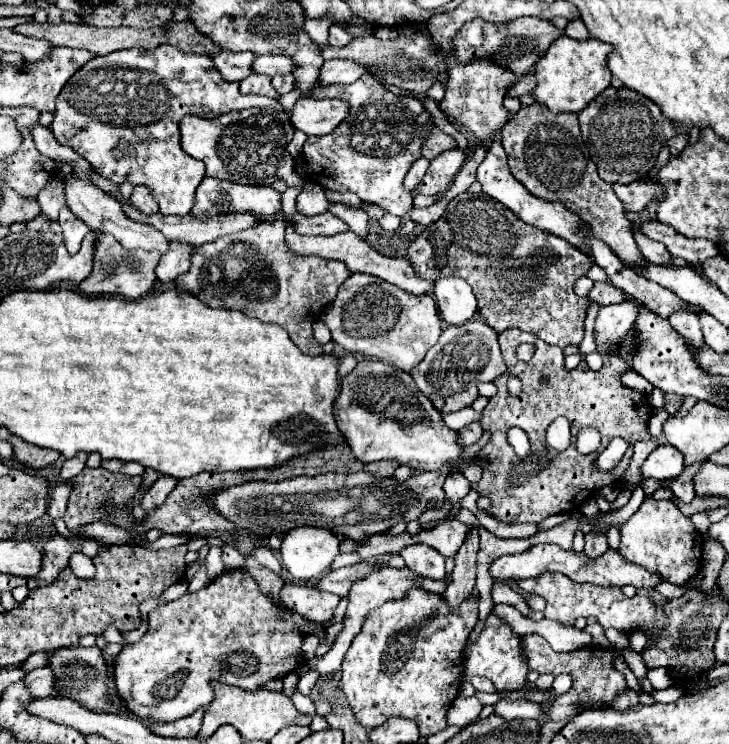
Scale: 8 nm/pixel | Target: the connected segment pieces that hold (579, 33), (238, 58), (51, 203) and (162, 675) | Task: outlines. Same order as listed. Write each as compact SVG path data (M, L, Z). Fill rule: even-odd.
M580 18L570 20L568 26L566 26L566 30L564 30L564 34L568 34L570 38L576 38L576 40L590 38L590 34L588 34L588 30L586 30L586 26L584 26L584 22Z
M220 52L214 56L214 64L218 72L228 82L240 82L252 74L252 60L256 58L254 52Z
M52 176L52 182L48 182L46 188L42 188L42 192L40 192L40 196L36 196L36 200L42 206L42 212L48 214L48 218L58 220L58 210L66 204L62 178Z
M236 568L224 572L198 592L186 592L182 598L158 606L148 614L146 634L114 658L114 684L118 696L126 702L126 710L146 722L174 722L198 708L212 702L214 692L210 682L226 682L232 686L242 686L246 690L256 690L272 678L284 678L294 672L302 660L302 640L298 632L300 624L308 624L296 612L280 612L278 604L270 602L258 592L256 580Z

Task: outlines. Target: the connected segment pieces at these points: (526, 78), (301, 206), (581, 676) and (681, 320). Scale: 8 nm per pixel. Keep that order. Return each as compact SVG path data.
M524 74L512 88L508 90L508 96L522 96L526 92L532 92L536 88L536 76L534 74Z
M306 182L306 188L296 198L296 212L304 216L318 216L330 210L330 202L324 196L324 188L316 182Z
M526 634L522 640L526 642L526 658L528 658L530 670L536 670L538 674L570 674L572 676L572 688L566 694L562 694L560 698L554 698L554 702L550 704L550 708L548 708L550 720L564 720L564 718L576 716L580 712L578 704L600 702L600 700L608 702L616 694L628 690L624 674L618 672L612 664L614 652L610 652L610 650L588 646L588 648L574 650L574 652L558 654L550 648L550 644L540 634Z
M680 310L680 312L674 312L668 320L676 328L676 332L680 336L684 336L688 350L696 356L696 352L700 352L700 348L704 346L704 336L702 336L702 330L700 330L698 316L694 312Z

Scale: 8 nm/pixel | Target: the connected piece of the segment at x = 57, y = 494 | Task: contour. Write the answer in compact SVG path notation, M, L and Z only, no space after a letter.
M60 482L54 490L52 490L52 500L50 500L50 508L48 508L48 516L50 516L50 524L58 518L64 516L66 512L66 502L68 502L68 482Z

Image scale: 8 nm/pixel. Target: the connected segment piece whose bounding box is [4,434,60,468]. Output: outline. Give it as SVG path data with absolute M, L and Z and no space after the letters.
M6 434L4 440L8 440L14 448L14 454L16 454L16 460L22 462L22 464L28 464L32 468L46 468L48 464L54 464L58 460L58 452L52 452L52 450L46 450L46 448L38 448L34 444L28 444L24 440L20 440L18 436L14 434Z

